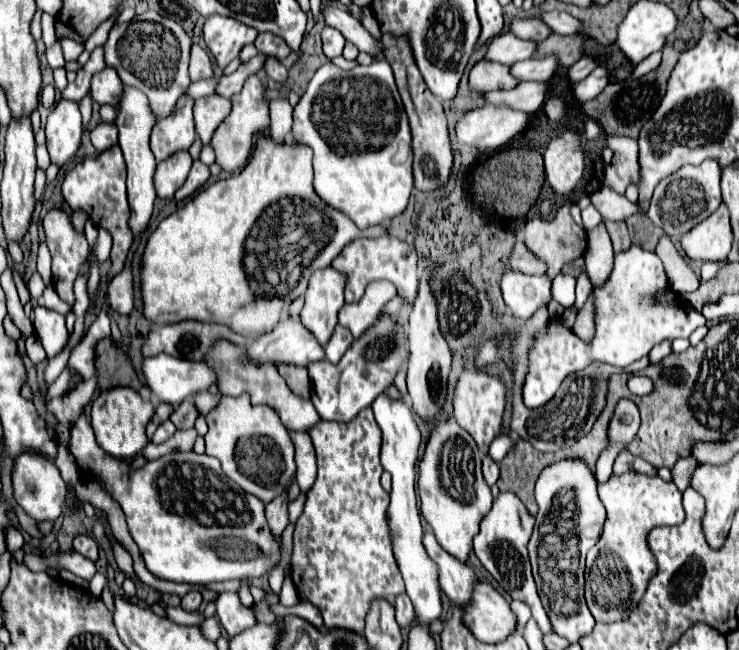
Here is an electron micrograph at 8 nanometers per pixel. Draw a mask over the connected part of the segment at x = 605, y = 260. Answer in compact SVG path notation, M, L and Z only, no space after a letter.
M604 223L589 231L587 238L588 250L584 259L588 277L592 281L592 287L602 287L608 281L614 265L614 251Z

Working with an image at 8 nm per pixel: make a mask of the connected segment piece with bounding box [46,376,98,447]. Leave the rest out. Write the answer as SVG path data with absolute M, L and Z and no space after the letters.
M94 376L79 384L69 394L51 399L46 404L46 409L51 412L58 420L58 434L56 439L68 447L70 437L70 427L76 422L80 413L92 399L97 387L98 379Z

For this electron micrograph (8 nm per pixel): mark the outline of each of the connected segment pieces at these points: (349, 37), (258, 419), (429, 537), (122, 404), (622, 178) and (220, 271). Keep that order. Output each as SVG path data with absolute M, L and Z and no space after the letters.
M324 5L322 11L324 11L324 17L326 17L326 25L338 29L346 37L346 41L354 43L362 53L368 53L374 59L382 59L384 57L382 43L378 39L374 39L362 27L362 23L356 17L352 17L348 11L338 9L338 7L330 7L330 5Z
M248 395L222 397L218 407L206 415L206 423L206 455L220 459L224 473L246 493L270 503L290 485L296 473L294 445L272 407L250 405Z
M434 531L424 533L424 547L440 569L440 589L454 605L468 605L472 601L472 587L478 583L476 571L468 563L460 563L454 555L448 555L448 551L438 545Z
M114 387L114 389L102 391L92 401L92 429L96 433L96 441L106 453L118 459L134 457L148 445L150 439L146 437L146 425L152 417L154 417L152 401L142 399L130 387Z
M608 137L608 147L614 151L612 167L606 169L606 185L624 193L630 183L640 181L638 143L630 137Z
M258 135L252 157L238 175L202 189L182 209L166 217L150 235L142 259L142 297L146 319L152 323L178 323L184 319L222 323L246 339L256 339L262 333L272 331L280 321L282 307L292 301L294 291L284 299L256 299L256 295L248 291L244 271L240 271L244 239L248 239L252 223L264 215L264 207L268 207L268 203L280 203L280 199L308 199L308 203L316 203L316 207L336 223L332 243L312 259L312 267L304 271L304 279L294 287L298 295L306 293L306 283L316 269L328 267L350 241L368 237L368 233L362 233L344 213L328 207L316 195L312 179L312 149L308 145L292 139L276 143L268 135Z

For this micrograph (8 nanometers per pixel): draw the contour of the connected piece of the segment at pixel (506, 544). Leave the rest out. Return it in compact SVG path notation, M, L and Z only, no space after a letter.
M510 491L500 493L494 499L492 509L488 511L488 515L480 523L480 533L474 537L474 553L480 559L480 563L490 571L490 575L500 583L500 587L512 599L520 599L520 601L528 603L538 627L544 633L548 633L548 631L552 631L552 623L548 619L548 613L542 607L540 597L538 597L536 583L534 583L532 571L530 571L528 551L526 551L526 545L532 535L532 527L534 527L534 517L528 515L528 509L524 507L524 503L516 495L512 495Z

